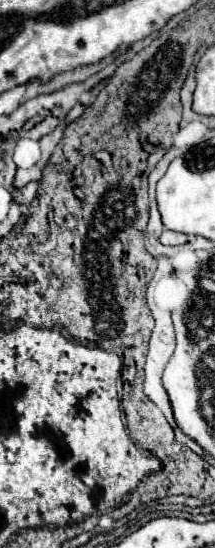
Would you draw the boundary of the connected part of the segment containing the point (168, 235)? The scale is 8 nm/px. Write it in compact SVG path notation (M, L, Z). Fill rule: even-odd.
M164 230L164 232L162 232L162 236L160 236L160 242L162 242L162 244L168 244L168 246L186 244L186 242L188 242L188 236L186 236L186 234L180 234L180 232Z

